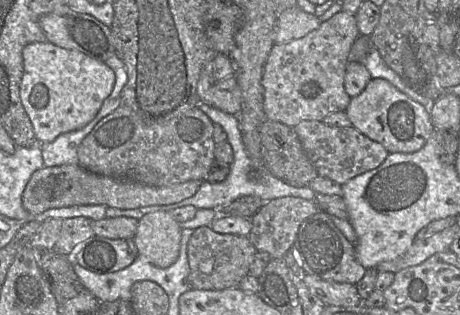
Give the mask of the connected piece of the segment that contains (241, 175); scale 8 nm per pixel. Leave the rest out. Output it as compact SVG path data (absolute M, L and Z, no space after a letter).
M200 103L198 108L202 110L214 124L219 124L226 132L227 142L231 145L233 151L233 162L229 168L229 174L225 180L218 183L210 183L208 181L203 181L195 193L190 198L184 199L180 202L176 202L174 204L168 205L153 205L146 206L137 209L129 209L129 210L121 210L117 208L108 207L106 209L106 218L117 218L117 217L127 217L134 218L136 220L140 220L144 215L157 211L171 211L176 208L183 206L194 206L197 209L213 209L222 207L222 205L226 205L239 197L242 196L254 196L258 197L262 201L269 201L275 198L286 197L286 196L294 196L300 197L306 200L314 201L315 195L308 186L304 187L294 187L288 185L281 181L280 179L273 176L264 166L259 168L254 168L251 159L249 158L244 144L242 142L241 133L239 130L239 117L235 115L231 115L225 113L217 108L214 108L208 104Z

